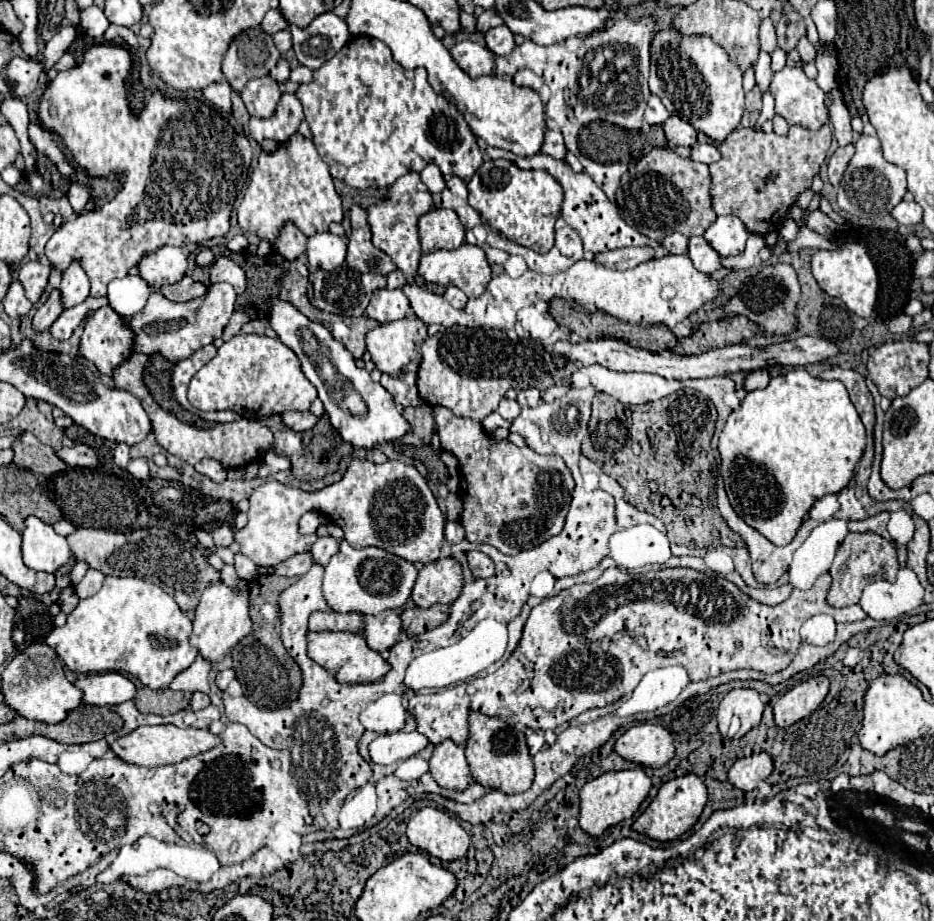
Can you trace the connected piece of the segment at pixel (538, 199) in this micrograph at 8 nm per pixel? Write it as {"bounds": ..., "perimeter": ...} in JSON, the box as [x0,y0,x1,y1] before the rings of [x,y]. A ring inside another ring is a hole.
{"bounds":[469,159,563,253],"perimeter":[[[507,159],[485,161],[469,187],[469,205],[489,223],[489,227],[509,241],[529,247],[537,253],[547,253],[555,243],[555,221],[561,213],[563,189],[547,171],[523,171]]]}

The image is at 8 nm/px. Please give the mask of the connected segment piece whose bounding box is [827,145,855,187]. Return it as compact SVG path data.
M847 145L847 147L839 147L839 149L829 157L827 167L829 167L829 181L833 183L833 187L837 187L837 185L839 185L841 175L843 175L843 171L845 171L847 163L851 161L853 153L855 153L853 145Z

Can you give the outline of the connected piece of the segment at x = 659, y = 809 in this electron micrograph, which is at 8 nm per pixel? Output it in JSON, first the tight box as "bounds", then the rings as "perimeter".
{"bounds":[633,773,707,841],"perimeter":[[[689,773],[683,777],[671,779],[663,783],[655,799],[649,803],[649,807],[637,817],[637,821],[633,823],[633,829],[657,841],[675,841],[677,837],[681,837],[685,831],[689,831],[697,823],[705,803],[707,803],[707,787],[697,775]]]}

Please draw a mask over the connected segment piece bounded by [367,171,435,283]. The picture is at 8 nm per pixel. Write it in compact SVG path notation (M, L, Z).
M407 173L401 179L397 179L393 185L387 187L387 195L381 199L381 203L367 207L367 221L371 225L373 233L373 245L387 253L397 269L401 269L407 277L409 283L413 283L419 255L421 255L421 245L419 245L419 217L433 211L433 197L429 189L421 183L419 173Z

